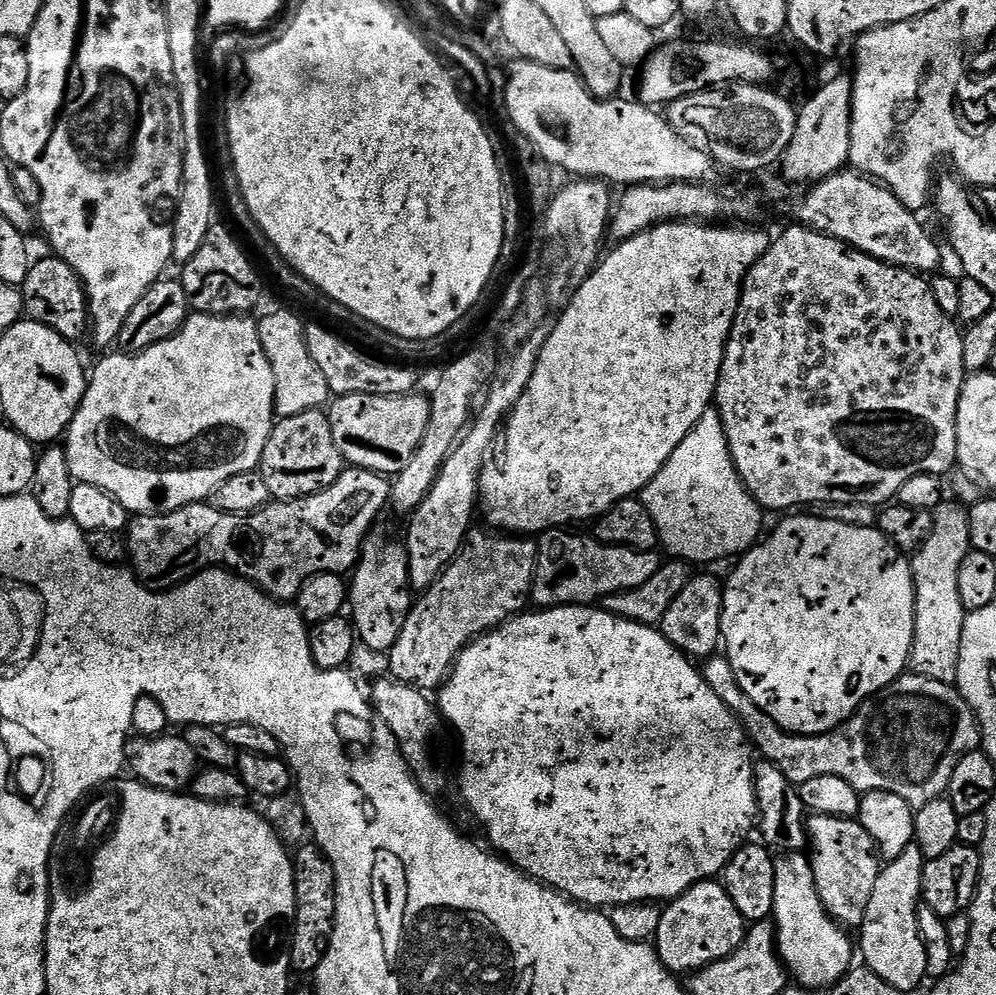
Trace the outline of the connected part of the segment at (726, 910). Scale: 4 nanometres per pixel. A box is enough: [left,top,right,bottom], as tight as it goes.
[654,878,746,974]

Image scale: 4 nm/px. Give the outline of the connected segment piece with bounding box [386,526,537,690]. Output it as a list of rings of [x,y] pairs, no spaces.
[[[479,526],[473,527],[461,546],[460,553],[448,563],[448,569],[434,582],[434,586],[430,586],[428,591],[413,603],[406,618],[406,626],[402,626],[402,634],[398,634],[398,642],[394,642],[391,652],[386,656],[388,668],[392,671],[389,672],[391,679],[421,690],[439,689],[448,679],[453,664],[460,657],[460,651],[467,644],[471,644],[476,637],[500,627],[529,607],[536,569],[537,541],[520,534],[487,531],[483,532]]]

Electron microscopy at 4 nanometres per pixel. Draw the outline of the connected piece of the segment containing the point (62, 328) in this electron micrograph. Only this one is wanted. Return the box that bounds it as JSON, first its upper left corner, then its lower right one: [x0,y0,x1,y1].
[22,258,90,342]

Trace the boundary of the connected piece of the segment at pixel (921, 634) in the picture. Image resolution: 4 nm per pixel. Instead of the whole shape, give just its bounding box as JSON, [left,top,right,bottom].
[908,499,972,685]

